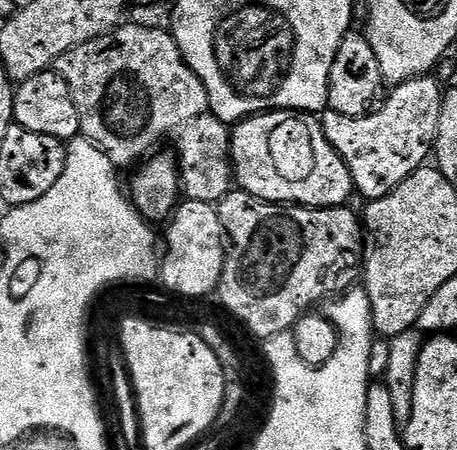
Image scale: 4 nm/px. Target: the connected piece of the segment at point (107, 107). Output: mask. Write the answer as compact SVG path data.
M121 23L98 39L90 39L90 43L66 51L66 55L56 60L55 72L66 79L70 95L74 95L81 134L96 144L117 167L135 166L159 146L156 145L159 141L173 141L182 174L183 196L190 201L219 203L234 185L229 126L214 115L206 87L186 63L171 32L167 28L128 24Z

